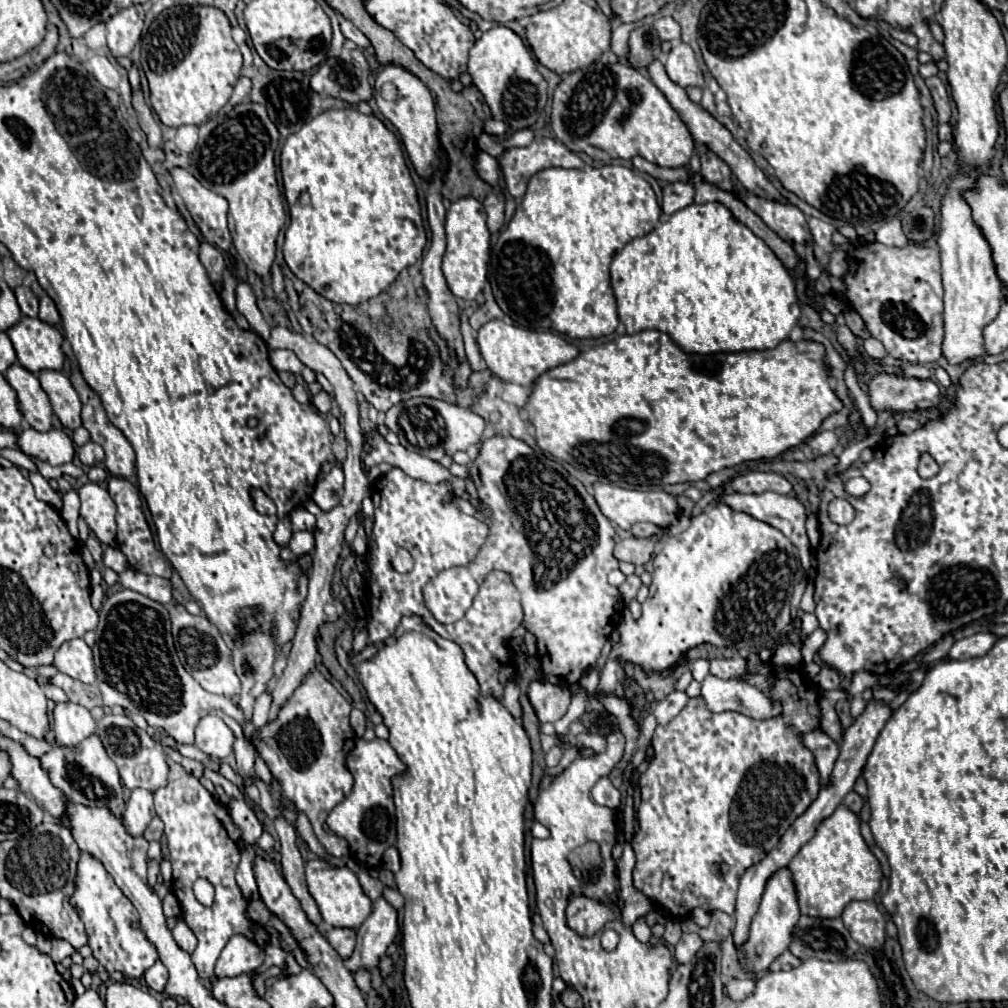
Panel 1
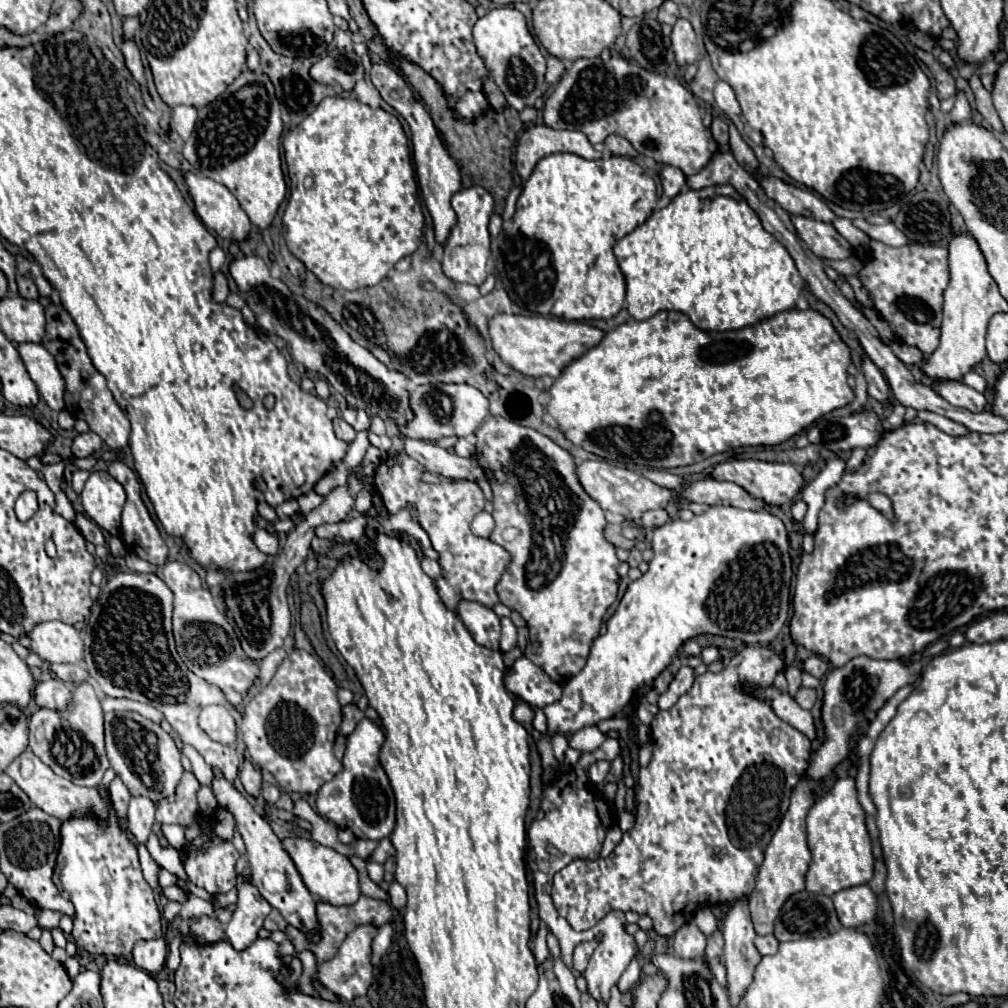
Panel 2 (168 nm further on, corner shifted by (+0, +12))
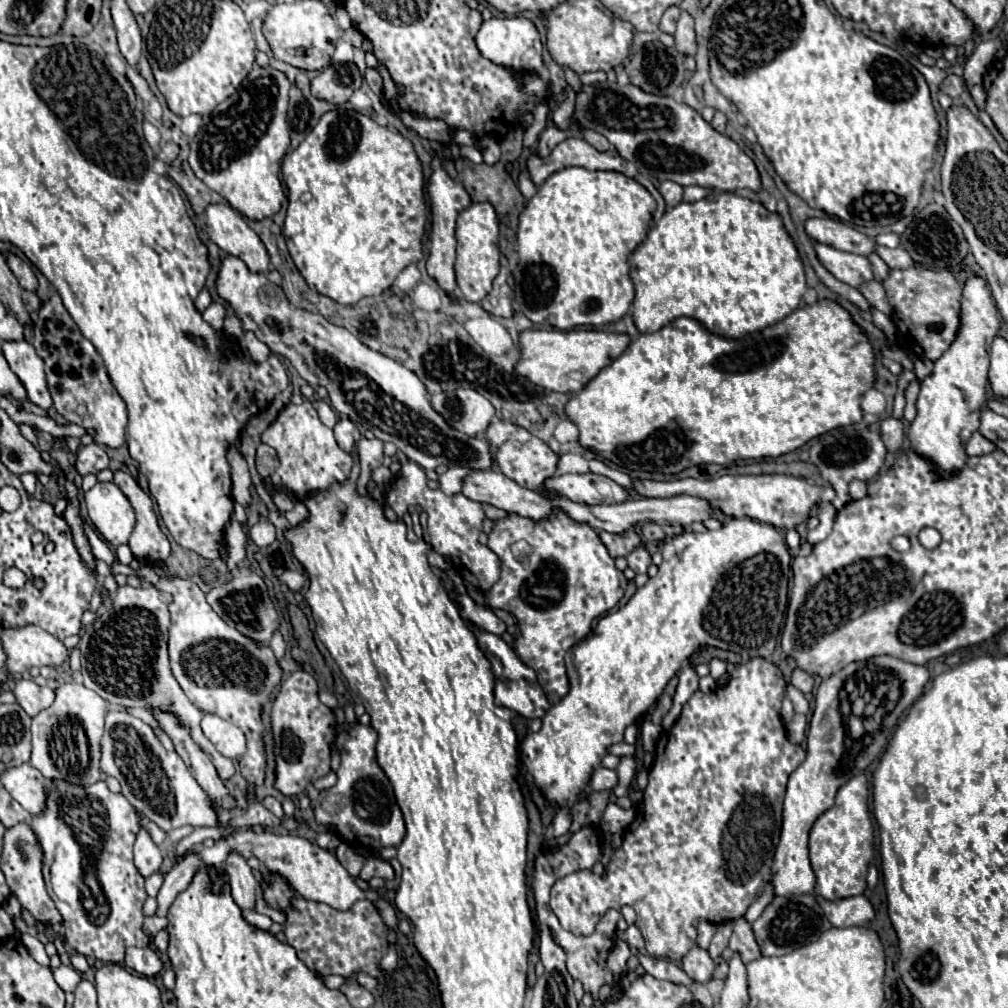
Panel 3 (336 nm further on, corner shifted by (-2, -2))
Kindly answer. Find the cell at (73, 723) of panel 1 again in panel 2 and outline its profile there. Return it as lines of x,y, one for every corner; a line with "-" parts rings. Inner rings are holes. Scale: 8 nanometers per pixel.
52,677
48,681
40,681
34,685
34,703
38,707
64,709
70,705
70,699
72,699
70,685
58,677

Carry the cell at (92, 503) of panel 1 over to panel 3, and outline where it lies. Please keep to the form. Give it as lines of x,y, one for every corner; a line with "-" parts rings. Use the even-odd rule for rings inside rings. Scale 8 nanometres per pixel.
96,483
86,495
88,517
92,519
98,533
112,545
128,541
134,529
136,517
126,495
114,483

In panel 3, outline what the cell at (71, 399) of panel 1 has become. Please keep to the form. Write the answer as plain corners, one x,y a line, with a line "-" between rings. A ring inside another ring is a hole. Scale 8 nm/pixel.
4,341
2,343
4,357
10,365
10,369
18,375
22,385
28,391
28,399
42,407
44,411
52,409
52,397
48,391
48,381
46,381
46,371
44,371
44,361
36,353
34,345
28,341
12,343

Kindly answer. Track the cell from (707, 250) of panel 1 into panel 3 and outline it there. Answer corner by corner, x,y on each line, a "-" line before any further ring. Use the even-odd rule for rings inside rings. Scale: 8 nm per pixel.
722,191
696,203
680,203
664,213
658,225
650,229
646,241
630,253
628,265
636,287
632,317
642,333
658,331
678,317
692,317
710,333
726,339
742,339
796,311
808,289
800,255
786,233
780,215
770,213
758,201

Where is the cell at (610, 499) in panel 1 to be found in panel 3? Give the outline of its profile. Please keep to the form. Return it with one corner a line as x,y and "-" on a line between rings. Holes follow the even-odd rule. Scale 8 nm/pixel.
596,473
586,475
558,475
548,479
548,489
556,491
562,497
568,497
574,503
586,505
614,505
628,499
628,491
614,483
612,479

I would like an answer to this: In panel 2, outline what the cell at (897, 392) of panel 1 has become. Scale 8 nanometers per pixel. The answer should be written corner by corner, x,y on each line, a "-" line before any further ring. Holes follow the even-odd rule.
944,381
944,383
932,383
932,389
942,395
948,403
956,405
956,407
962,407
962,409
968,409
972,413
978,413
978,411
984,411
986,409
986,397
982,393
978,393
976,389
964,385
964,383
958,383
958,381

